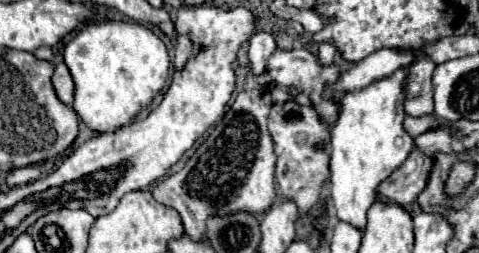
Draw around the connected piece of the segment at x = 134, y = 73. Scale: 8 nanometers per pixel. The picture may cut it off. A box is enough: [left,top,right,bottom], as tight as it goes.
[64,22,170,134]

